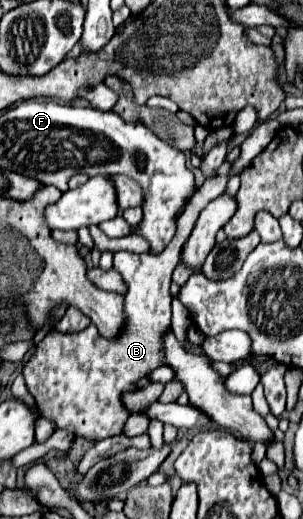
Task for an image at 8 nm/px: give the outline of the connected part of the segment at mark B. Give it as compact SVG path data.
M218 176L214 182L204 182L192 194L178 224L178 238L174 238L162 254L114 254L114 270L120 272L128 288L124 294L124 326L114 338L104 338L98 328L90 324L72 334L50 330L34 346L24 366L26 386L36 400L40 416L52 420L56 430L66 430L74 438L92 442L124 432L130 410L124 406L122 394L138 390L136 382L164 364L164 336L170 332L170 278L180 262L178 252L182 250L182 242L186 242L206 204L218 194L224 194L226 180L228 176Z

